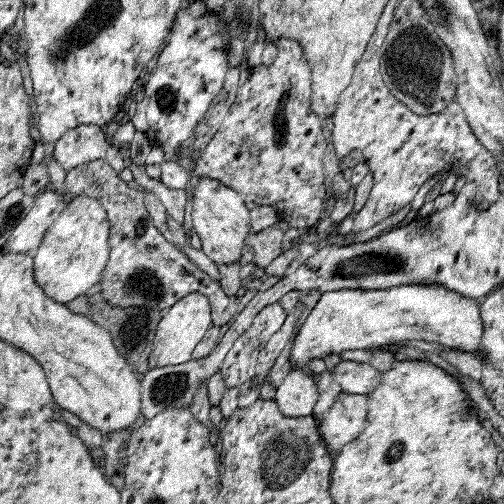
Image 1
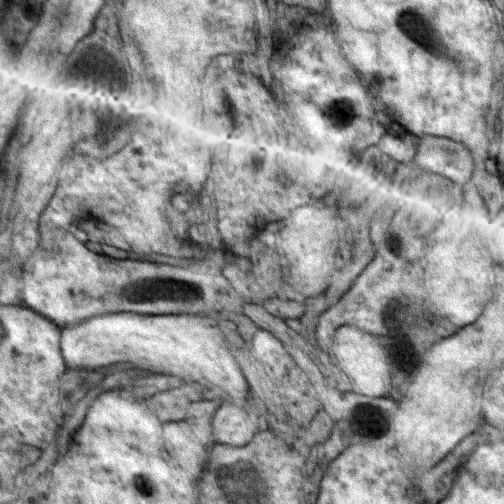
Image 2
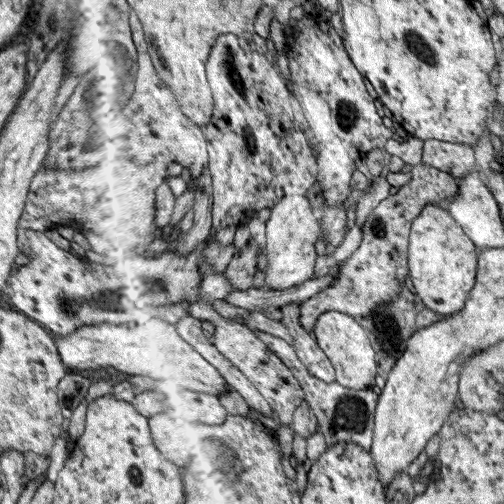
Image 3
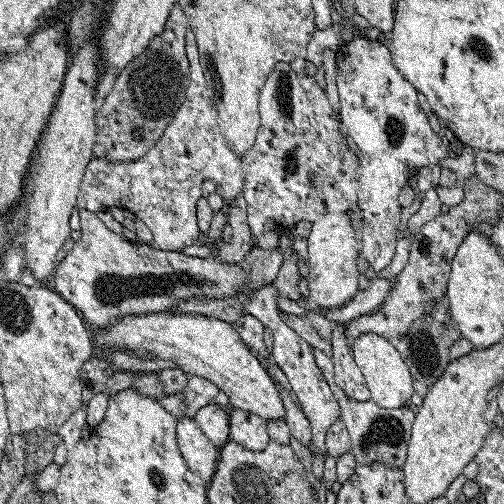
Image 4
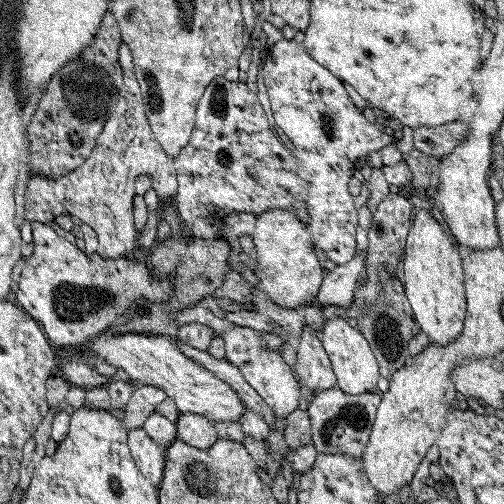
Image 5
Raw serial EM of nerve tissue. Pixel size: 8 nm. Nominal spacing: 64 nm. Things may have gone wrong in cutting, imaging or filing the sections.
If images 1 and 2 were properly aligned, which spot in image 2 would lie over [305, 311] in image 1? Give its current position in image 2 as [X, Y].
[231, 337]

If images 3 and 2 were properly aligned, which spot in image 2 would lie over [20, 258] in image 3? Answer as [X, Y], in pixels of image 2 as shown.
[37, 252]

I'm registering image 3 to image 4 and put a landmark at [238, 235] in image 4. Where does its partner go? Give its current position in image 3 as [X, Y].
[193, 225]

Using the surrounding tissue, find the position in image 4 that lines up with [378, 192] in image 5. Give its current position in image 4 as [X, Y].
[425, 207]

